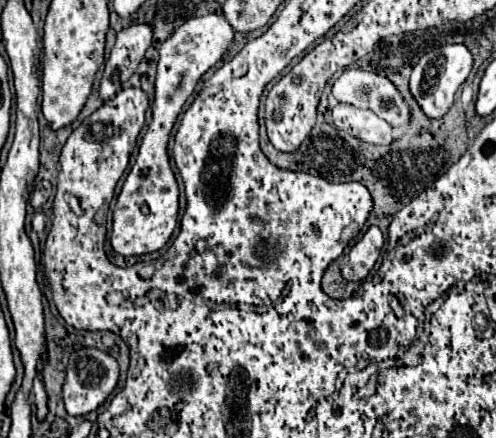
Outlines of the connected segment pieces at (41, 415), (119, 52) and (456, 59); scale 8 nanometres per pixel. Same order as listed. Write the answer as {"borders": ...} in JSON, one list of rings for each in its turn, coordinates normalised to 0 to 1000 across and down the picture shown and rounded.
{"borders":[[[[75,840],[75,858],[71,858],[71,872],[67,872],[67,886],[63,886],[63,900],[67,900],[67,918],[71,918],[71,932],[75,932],[75,959],[87,963],[99,945],[99,932],[95,932],[95,895],[91,895],[91,872],[83,863],[83,845]]],[[[284,50],[284,55],[256,59],[236,78],[236,96],[212,146],[204,196],[200,196],[204,224],[212,228],[228,224],[232,210],[244,201],[244,192],[264,178],[288,123],[304,105],[308,68],[313,64],[300,50]]],[[[897,100],[889,110],[861,119],[857,128],[849,128],[849,137],[833,155],[825,201],[829,201],[829,215],[837,219],[837,228],[849,237],[857,265],[889,269],[901,260],[901,251],[913,237],[917,210],[942,183],[950,155],[954,155],[954,128],[938,100]]]]}

